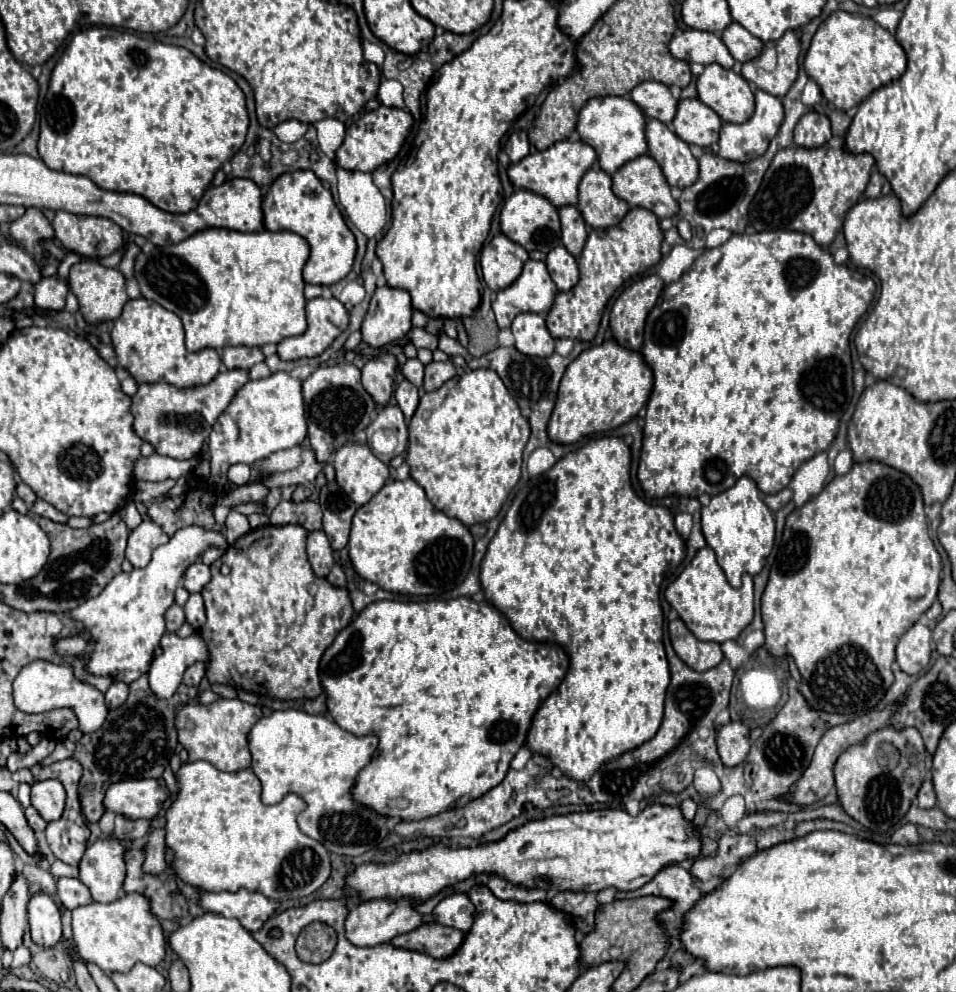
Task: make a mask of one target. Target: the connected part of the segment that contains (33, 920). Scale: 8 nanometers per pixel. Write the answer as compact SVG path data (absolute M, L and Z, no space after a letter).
M37 892L29 900L29 926L33 942L41 946L55 946L61 942L61 912L57 902L45 894Z

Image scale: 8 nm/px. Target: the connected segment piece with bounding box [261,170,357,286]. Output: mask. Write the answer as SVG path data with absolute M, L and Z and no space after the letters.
M311 170L285 172L279 178L275 178L263 196L261 208L263 224L269 224L269 230L289 230L303 236L309 242L311 254L303 266L303 280L307 284L331 286L351 272L357 250L355 236L345 224L341 210L333 202L331 192Z

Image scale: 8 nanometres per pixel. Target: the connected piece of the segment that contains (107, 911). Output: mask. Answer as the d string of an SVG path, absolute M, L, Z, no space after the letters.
M125 894L109 904L87 904L73 910L73 940L85 962L95 962L105 972L129 972L137 962L155 968L167 950L161 922L149 912L149 900L141 894Z

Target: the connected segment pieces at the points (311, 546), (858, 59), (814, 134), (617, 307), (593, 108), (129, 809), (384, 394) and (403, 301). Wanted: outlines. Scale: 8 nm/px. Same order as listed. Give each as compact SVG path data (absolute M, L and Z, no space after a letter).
M315 530L315 532L309 532L309 538L307 538L307 554L309 554L309 562L315 570L317 576L327 576L331 566L333 566L333 550L329 546L329 540L325 536L323 530Z
M837 10L815 32L803 66L835 108L849 110L865 100L873 90L897 80L905 72L907 56L895 36L875 20Z
M809 110L805 116L801 116L801 120L795 126L795 138L793 142L797 146L805 146L805 148L815 148L815 146L823 146L827 144L831 138L831 122L825 114Z
M649 274L619 294L611 308L611 328L621 346L637 352L641 350L647 314L657 304L663 286L665 282L657 274Z
M623 96L591 98L579 112L577 132L581 142L589 144L597 152L599 168L607 174L613 174L625 162L643 156L647 152L645 116L631 98L623 98Z
M125 780L111 784L105 794L105 808L131 820L155 818L169 798L159 780Z
M379 354L377 358L369 360L361 370L363 388L369 392L369 396L373 396L377 408L383 408L391 398L395 370L397 370L397 362L395 356L391 354Z
M377 288L361 324L363 342L379 350L411 330L411 298L399 288Z

